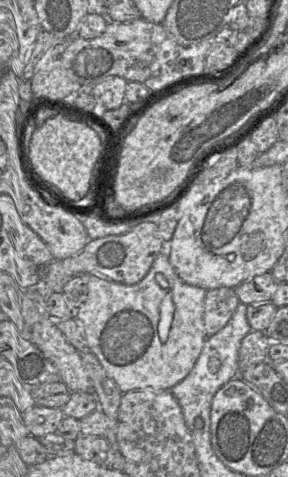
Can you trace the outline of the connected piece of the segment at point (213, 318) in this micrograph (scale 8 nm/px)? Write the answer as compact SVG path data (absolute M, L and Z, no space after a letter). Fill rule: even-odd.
M232 288L207 290L204 303L204 327L207 337L223 329L240 304Z

